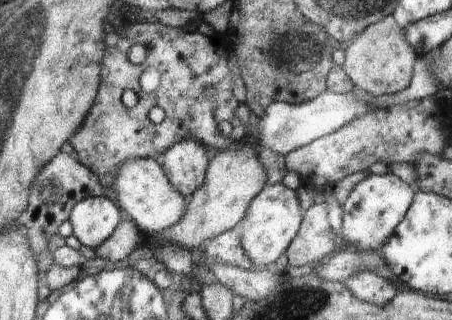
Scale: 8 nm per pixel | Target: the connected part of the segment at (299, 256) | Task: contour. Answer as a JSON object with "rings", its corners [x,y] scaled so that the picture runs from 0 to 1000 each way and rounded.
{"rings":[[[723,638],[688,641],[670,672],[668,719],[635,778],[628,828],[701,822],[741,784],[741,734],[723,697]]]}

